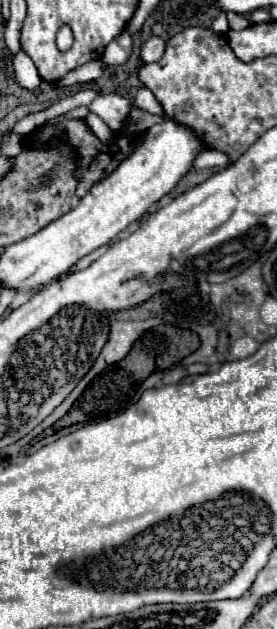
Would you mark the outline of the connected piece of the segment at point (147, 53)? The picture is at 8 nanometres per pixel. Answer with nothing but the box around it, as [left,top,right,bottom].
[141,36,165,62]

